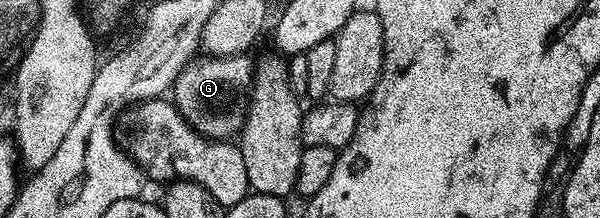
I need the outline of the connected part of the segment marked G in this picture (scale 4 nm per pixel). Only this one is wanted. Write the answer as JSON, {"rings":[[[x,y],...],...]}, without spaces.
{"rings":[[[208,55],[205,58],[205,61],[193,60],[178,75],[174,86],[174,94],[176,93],[174,104],[188,124],[203,137],[213,141],[227,141],[235,138],[244,127],[242,98],[249,92],[252,83],[254,61],[248,55],[238,57]]]}

